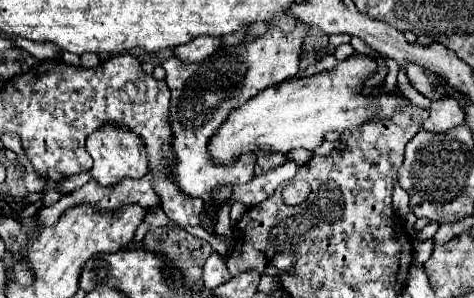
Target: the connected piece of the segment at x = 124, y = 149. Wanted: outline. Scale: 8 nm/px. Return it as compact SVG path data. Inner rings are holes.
M102 125L96 133L92 133L92 137L88 137L86 151L94 159L94 167L90 169L90 173L100 185L114 185L122 177L140 179L148 173L148 155L146 155L144 141L138 135L134 135L130 129Z

